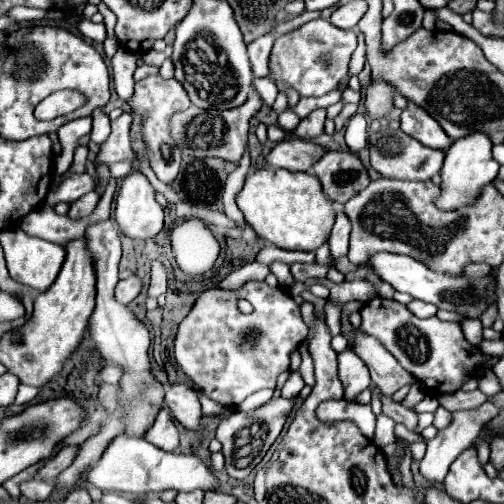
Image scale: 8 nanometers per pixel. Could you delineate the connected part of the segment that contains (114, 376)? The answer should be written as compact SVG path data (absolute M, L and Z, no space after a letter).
M106 364L102 370L100 370L100 374L98 374L98 380L100 382L106 382L106 384L116 384L118 380L120 380L120 368L116 368L116 366L112 366L112 364Z

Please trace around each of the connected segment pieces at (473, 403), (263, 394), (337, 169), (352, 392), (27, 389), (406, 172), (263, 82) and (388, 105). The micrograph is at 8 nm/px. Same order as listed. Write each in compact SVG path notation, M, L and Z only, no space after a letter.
M461 389L453 394L439 394L437 396L440 406L444 406L450 412L456 410L468 410L468 408L476 408L478 404L486 402L488 396L484 396L480 390L474 392L464 392Z
M260 390L255 392L254 394L248 396L242 403L240 403L236 408L239 411L249 412L250 410L254 410L268 402L272 396L274 391Z
M328 150L326 156L314 164L314 174L322 182L324 194L342 204L370 184L368 170L350 150Z
M352 350L340 352L338 362L340 362L338 374L340 374L340 380L344 384L344 400L356 402L358 394L370 386L368 368Z
M20 386L18 388L18 394L16 394L16 400L14 400L14 404L28 404L30 400L34 400L36 398L36 394L38 394L38 388L32 388L32 386Z
M382 128L378 132L370 132L368 146L370 146L370 164L382 176L390 176L390 178L418 180L418 182L430 180L440 172L444 162L444 152L436 152L434 148L424 148L418 140L412 140L412 136L404 136L404 132L400 130Z
M258 78L258 80L254 82L254 86L256 86L256 90L260 92L264 104L266 104L266 106L272 106L272 104L274 104L274 98L276 98L276 94L278 94L276 84L274 84L270 78Z
M372 82L366 94L366 110L370 118L384 118L394 106L392 106L394 88L388 84Z

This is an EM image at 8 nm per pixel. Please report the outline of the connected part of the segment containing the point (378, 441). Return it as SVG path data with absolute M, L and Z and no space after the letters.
M378 414L376 416L376 432L374 432L374 444L376 446L386 446L386 444L392 444L396 440L394 436L394 420L388 418L386 414Z

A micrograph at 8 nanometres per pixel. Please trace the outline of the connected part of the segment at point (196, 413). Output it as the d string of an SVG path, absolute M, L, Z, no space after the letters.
M174 384L166 390L166 406L170 408L172 416L188 430L202 432L202 410L198 402L198 392L184 384Z

